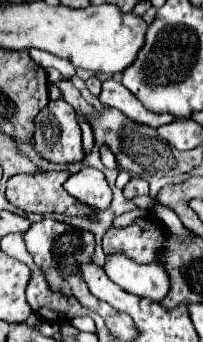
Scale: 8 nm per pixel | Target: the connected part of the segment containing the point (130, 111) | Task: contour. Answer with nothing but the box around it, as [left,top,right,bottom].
[99,78,175,128]

